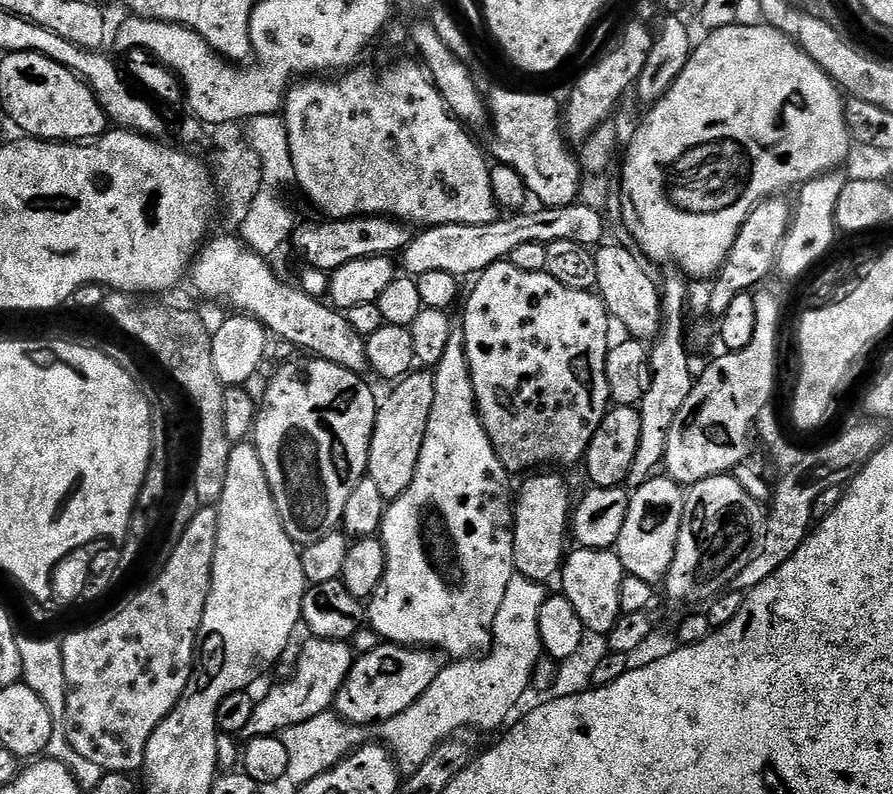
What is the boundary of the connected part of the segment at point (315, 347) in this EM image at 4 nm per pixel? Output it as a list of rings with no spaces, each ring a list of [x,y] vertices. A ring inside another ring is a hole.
[[[235,235],[220,236],[214,240],[197,255],[190,268],[193,286],[206,299],[229,304],[237,313],[247,313],[251,319],[262,322],[275,339],[277,336],[278,339],[301,348],[304,351],[301,353],[334,362],[351,372],[364,374],[369,371],[365,337],[350,326],[343,311],[321,302],[315,296],[307,296],[299,287],[291,288],[290,285],[283,284],[272,273],[269,261],[252,252]]]

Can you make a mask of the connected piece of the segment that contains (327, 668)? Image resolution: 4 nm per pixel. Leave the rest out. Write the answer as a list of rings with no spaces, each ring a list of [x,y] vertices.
[[[308,638],[300,652],[300,661],[296,664],[296,673],[293,674],[292,680],[278,685],[269,694],[268,700],[261,699],[258,704],[259,711],[276,712],[277,729],[280,730],[292,728],[295,724],[301,724],[329,711],[335,705],[336,695],[342,690],[354,663],[354,652],[348,647],[342,640]]]

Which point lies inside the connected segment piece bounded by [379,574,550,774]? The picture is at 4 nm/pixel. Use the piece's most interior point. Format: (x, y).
(474, 693)

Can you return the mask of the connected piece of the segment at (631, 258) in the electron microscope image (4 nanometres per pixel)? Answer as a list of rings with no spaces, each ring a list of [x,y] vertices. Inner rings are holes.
[[[619,244],[613,246],[601,245],[595,251],[595,269],[598,273],[596,279],[597,293],[603,298],[605,306],[608,308],[608,313],[611,317],[623,322],[629,331],[631,339],[650,342],[653,341],[660,333],[661,322],[663,320],[663,312],[661,310],[661,294],[657,281],[653,281],[640,264],[639,260],[632,254],[629,247],[624,247]]]

